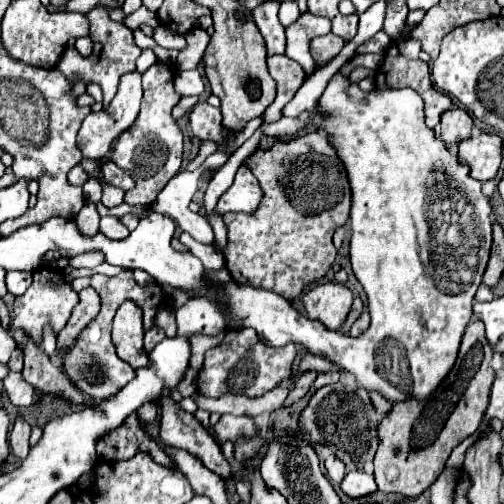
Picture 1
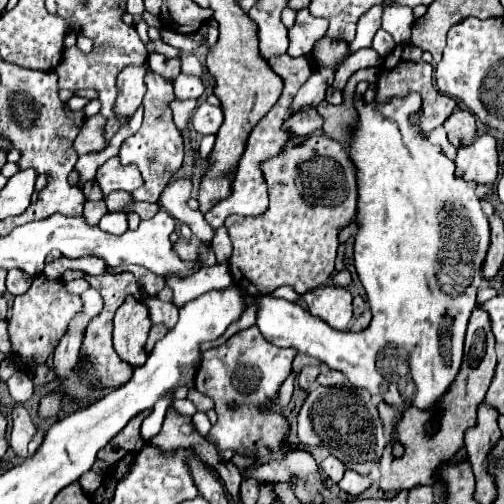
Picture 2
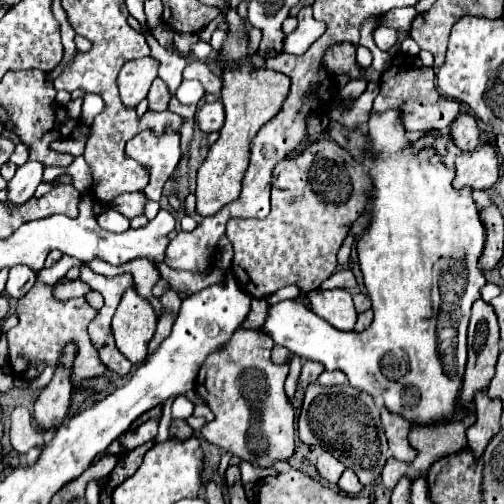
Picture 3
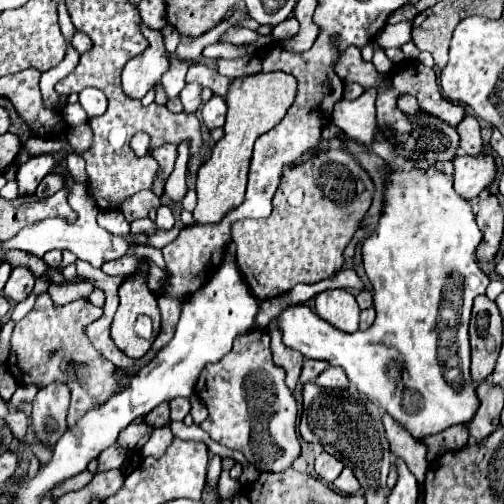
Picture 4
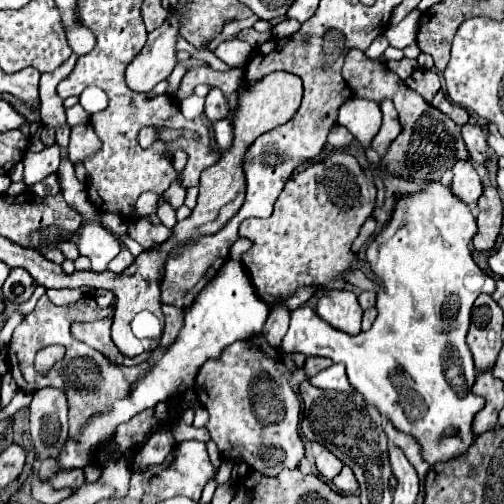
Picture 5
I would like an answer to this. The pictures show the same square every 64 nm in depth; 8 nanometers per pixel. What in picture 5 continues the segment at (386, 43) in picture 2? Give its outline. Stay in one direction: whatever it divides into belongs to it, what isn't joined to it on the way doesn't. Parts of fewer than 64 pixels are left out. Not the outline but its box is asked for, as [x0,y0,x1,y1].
[384,8,422,48]

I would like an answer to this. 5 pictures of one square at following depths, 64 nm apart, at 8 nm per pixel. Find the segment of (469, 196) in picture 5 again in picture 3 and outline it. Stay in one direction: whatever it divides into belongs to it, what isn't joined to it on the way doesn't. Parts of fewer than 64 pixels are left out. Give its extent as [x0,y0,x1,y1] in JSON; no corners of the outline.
[456,146,500,190]

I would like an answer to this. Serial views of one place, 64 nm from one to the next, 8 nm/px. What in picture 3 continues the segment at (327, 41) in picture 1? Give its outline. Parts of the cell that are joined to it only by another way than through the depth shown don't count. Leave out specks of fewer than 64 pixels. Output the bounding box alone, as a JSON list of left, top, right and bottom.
[324,42,366,80]

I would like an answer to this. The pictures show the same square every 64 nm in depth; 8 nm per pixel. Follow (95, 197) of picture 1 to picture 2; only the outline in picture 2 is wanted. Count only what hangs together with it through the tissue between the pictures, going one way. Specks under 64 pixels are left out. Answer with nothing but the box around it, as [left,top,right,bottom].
[82,181,104,201]

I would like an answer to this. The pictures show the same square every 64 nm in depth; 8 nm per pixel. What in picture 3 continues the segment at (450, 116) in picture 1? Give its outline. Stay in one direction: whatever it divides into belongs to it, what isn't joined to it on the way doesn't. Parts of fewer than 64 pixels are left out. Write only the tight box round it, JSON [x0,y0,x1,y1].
[450,114,480,152]

